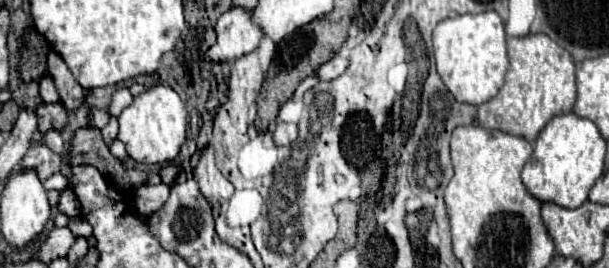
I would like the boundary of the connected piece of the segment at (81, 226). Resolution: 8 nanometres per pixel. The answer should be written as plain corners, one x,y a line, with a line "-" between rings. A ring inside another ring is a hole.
70,219
68,223
68,229
76,235
76,237
90,237
90,227
88,227
88,221
86,219

